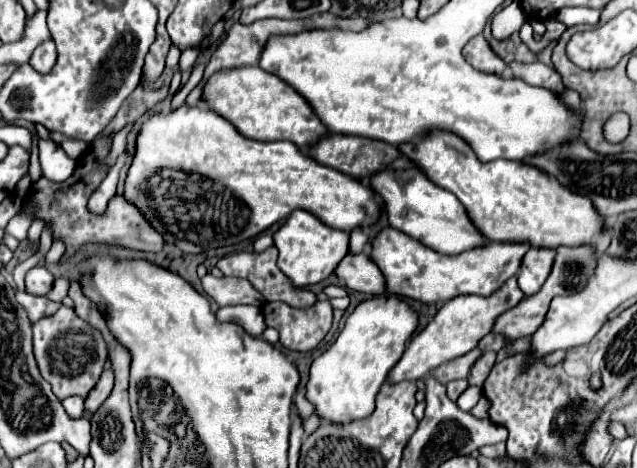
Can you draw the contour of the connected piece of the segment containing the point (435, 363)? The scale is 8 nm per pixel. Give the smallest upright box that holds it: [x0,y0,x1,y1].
[389,277,523,383]

